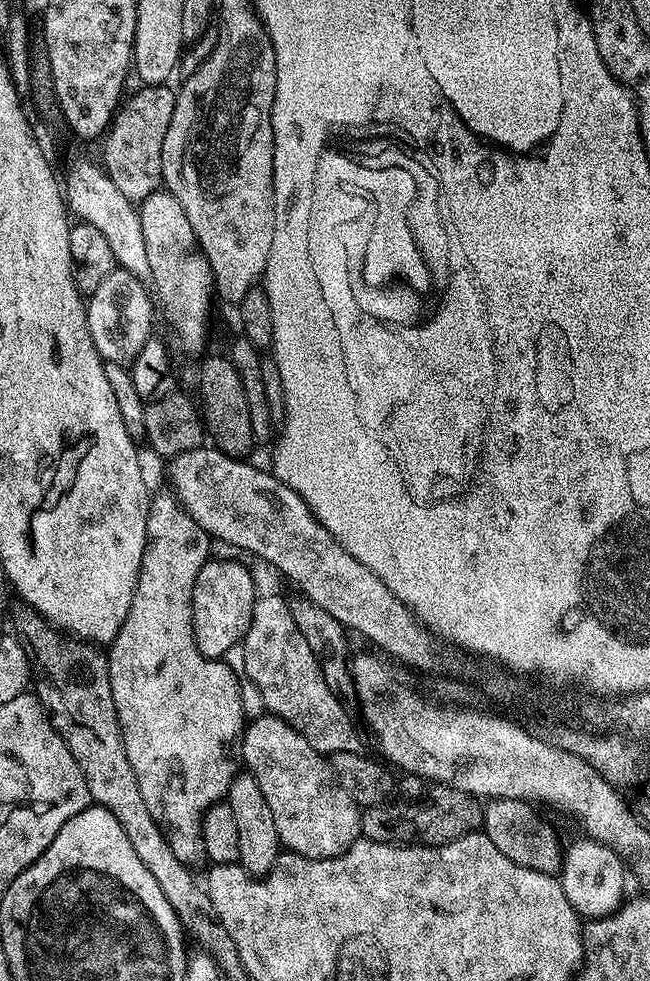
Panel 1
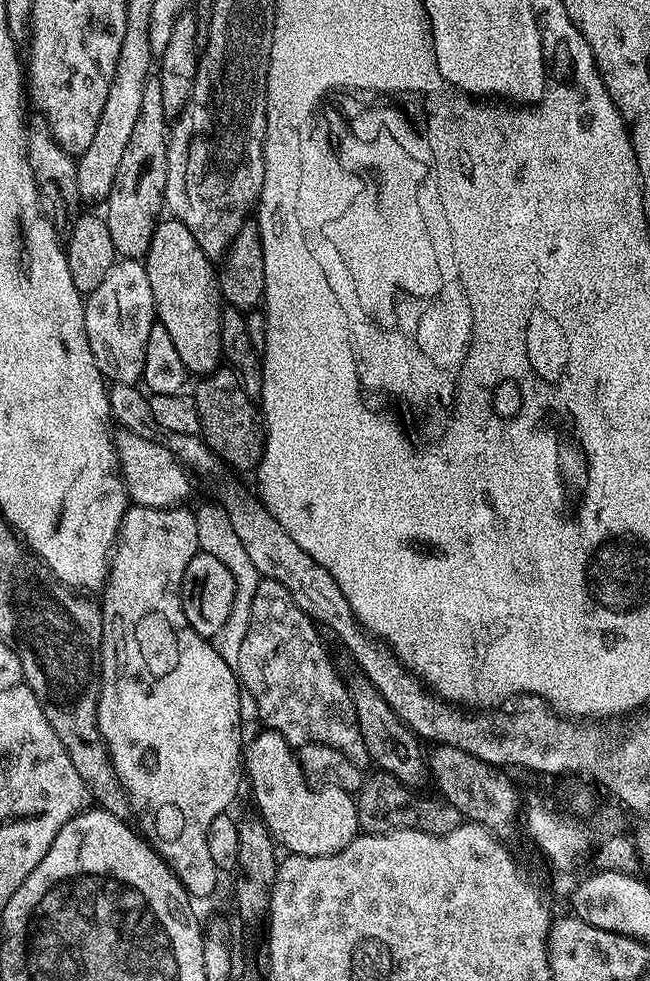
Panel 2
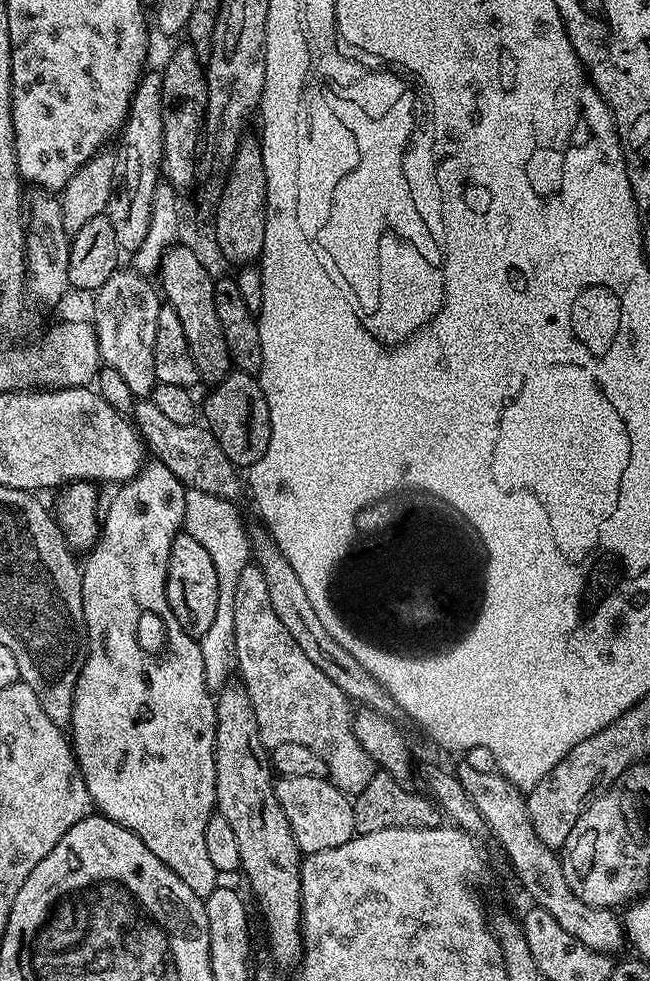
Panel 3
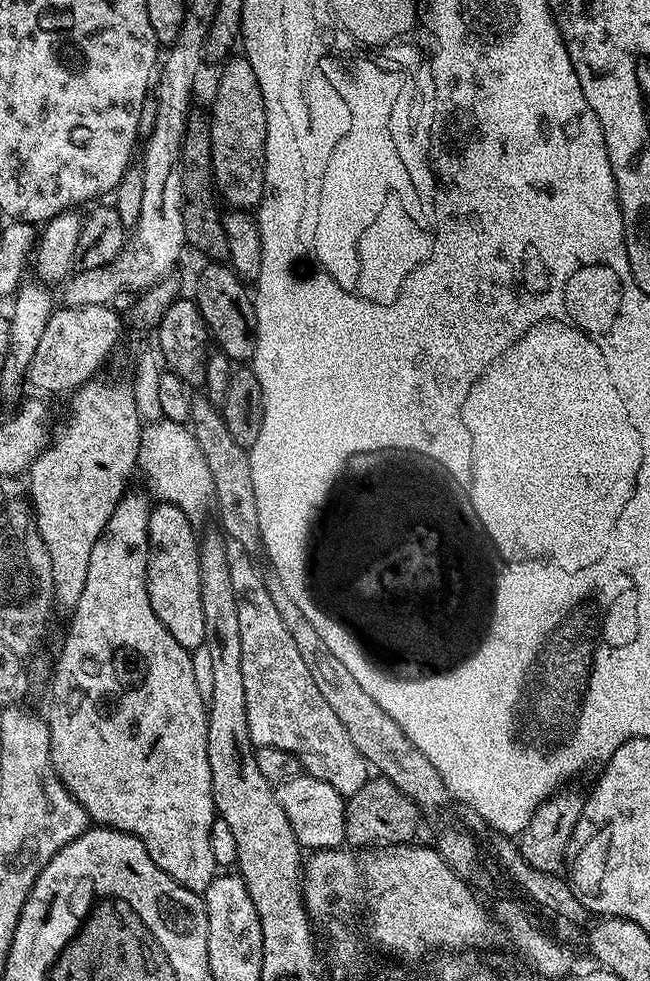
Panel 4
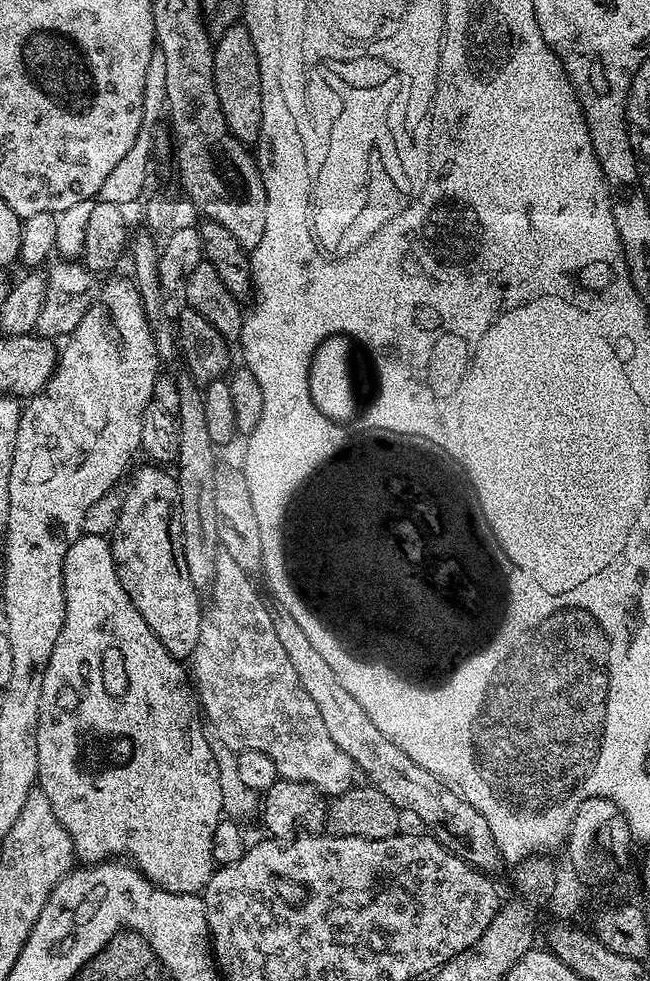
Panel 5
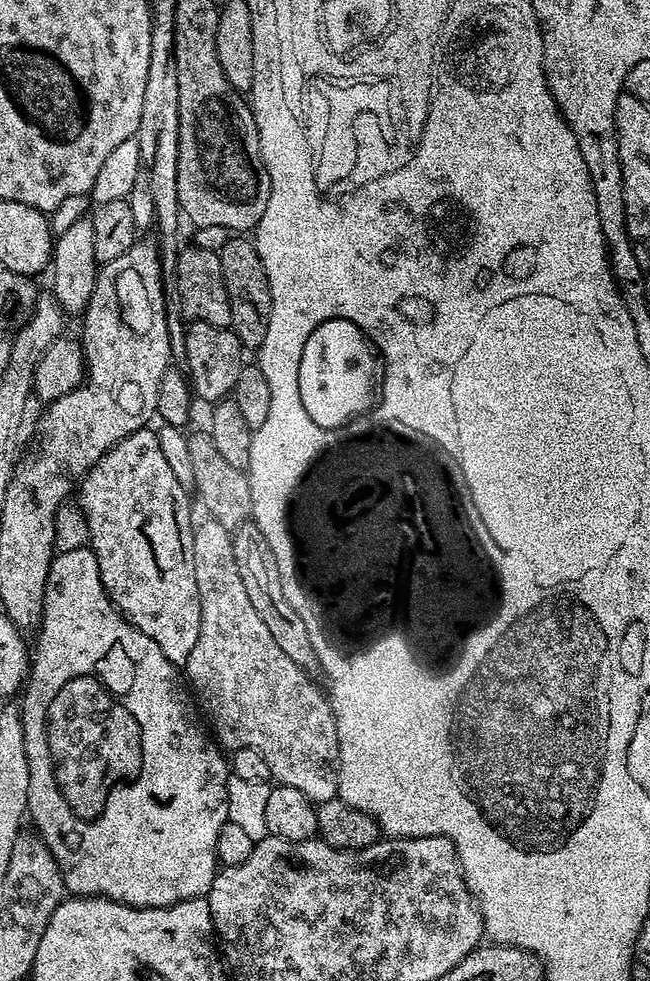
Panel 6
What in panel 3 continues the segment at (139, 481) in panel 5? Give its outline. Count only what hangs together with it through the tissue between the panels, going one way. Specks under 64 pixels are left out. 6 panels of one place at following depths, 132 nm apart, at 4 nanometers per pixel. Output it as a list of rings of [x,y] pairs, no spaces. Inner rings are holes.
[[[187,534],[177,536],[172,543],[166,598],[170,602],[170,610],[174,610],[174,618],[178,618],[186,634],[199,638],[210,630],[210,622],[214,622],[214,614],[218,611],[218,570],[214,570],[210,554],[206,554],[199,542]]]

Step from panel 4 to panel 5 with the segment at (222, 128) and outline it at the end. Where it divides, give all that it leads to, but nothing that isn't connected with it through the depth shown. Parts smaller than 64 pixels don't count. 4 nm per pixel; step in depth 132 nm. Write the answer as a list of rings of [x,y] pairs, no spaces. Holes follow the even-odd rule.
[[[243,22],[236,23],[230,26],[224,34],[215,37],[212,57],[214,58],[214,90],[218,90],[218,106],[222,106],[222,118],[226,118],[226,126],[230,128],[230,134],[234,134],[234,138],[240,140],[245,146],[255,145],[260,139],[262,130],[262,74],[258,70],[258,50],[254,50],[254,38],[250,38],[250,30],[247,26]]]

